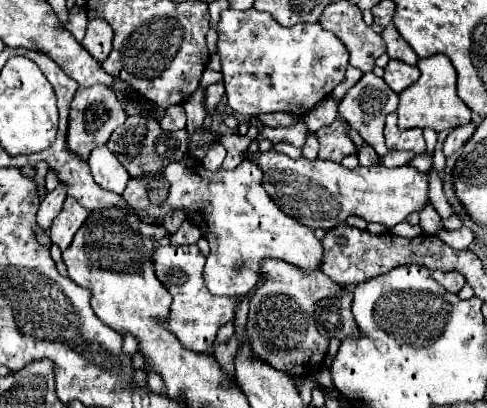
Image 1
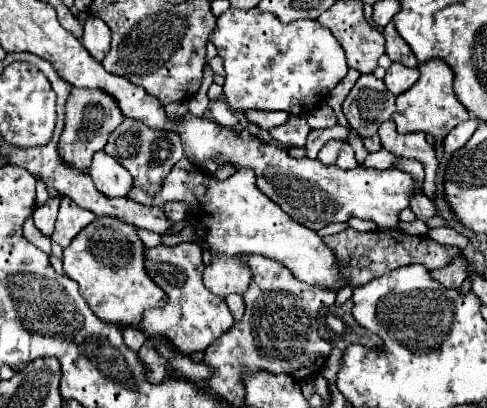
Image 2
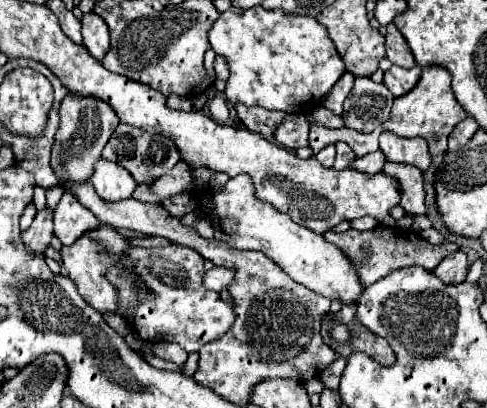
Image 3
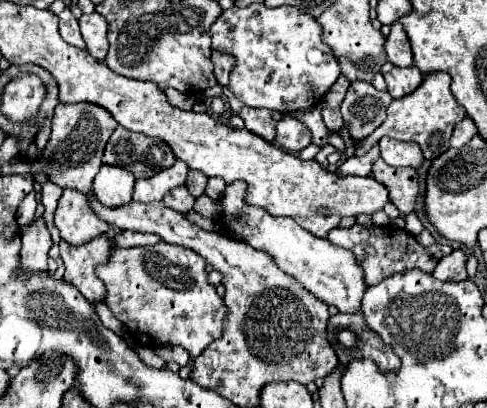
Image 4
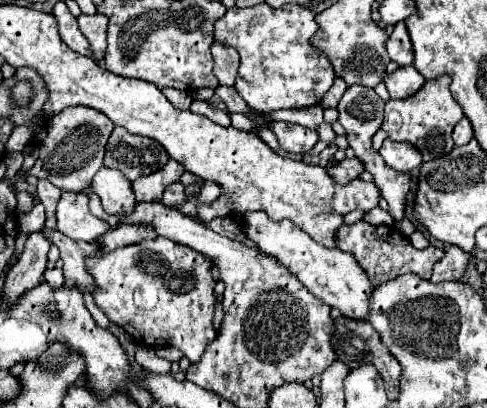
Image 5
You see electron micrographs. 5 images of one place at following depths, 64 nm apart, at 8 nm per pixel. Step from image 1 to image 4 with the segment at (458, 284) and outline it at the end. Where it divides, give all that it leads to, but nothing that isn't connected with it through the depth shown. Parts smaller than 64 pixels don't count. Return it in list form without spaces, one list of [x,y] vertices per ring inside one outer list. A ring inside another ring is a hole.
[[[454,250],[452,254],[444,256],[438,262],[438,266],[432,272],[432,276],[442,280],[442,282],[466,280],[466,254],[464,254],[464,250]]]

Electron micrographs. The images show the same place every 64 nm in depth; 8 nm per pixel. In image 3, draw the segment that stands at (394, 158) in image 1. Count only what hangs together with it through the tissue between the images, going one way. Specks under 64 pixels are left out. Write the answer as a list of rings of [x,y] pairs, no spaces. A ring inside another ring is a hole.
[[[376,150],[376,152],[372,152],[372,154],[366,154],[366,156],[362,156],[362,158],[356,158],[354,164],[352,164],[352,168],[362,170],[362,172],[368,172],[368,174],[376,174],[376,172],[382,170],[384,164],[386,164],[384,152]]]

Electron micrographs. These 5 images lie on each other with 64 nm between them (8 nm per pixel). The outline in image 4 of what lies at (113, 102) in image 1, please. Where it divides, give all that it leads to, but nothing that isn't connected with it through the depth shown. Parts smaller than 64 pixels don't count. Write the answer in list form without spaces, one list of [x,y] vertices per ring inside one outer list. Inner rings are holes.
[[[76,102],[76,104],[58,104],[52,120],[52,134],[48,142],[48,152],[44,156],[44,172],[48,172],[48,178],[62,186],[62,188],[74,188],[84,194],[92,190],[92,180],[102,164],[102,152],[116,130],[118,122],[114,116],[108,114],[108,110],[100,108],[98,104],[90,102]]]

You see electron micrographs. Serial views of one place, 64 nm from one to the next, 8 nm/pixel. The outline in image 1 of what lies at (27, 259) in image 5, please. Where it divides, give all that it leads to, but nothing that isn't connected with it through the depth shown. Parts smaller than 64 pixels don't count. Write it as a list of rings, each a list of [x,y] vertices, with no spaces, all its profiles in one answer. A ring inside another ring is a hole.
[[[60,182],[60,184],[56,186],[56,190],[48,192],[46,198],[42,200],[40,210],[38,210],[38,224],[40,224],[44,230],[50,228],[50,222],[52,222],[52,220],[56,218],[56,214],[62,210],[62,204],[64,204],[66,196],[68,196],[66,184]]]

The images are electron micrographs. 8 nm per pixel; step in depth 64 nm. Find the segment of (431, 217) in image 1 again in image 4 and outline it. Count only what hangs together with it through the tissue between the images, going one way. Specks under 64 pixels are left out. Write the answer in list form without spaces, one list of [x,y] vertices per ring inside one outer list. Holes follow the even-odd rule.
[[[376,160],[372,176],[384,184],[388,184],[392,204],[400,210],[400,214],[410,214],[416,210],[416,200],[420,196],[418,174],[414,168],[394,168],[384,160]]]

